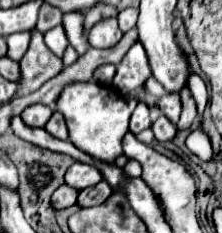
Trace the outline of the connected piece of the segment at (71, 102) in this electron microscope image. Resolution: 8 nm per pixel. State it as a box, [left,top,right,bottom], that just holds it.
[57,81,133,163]

